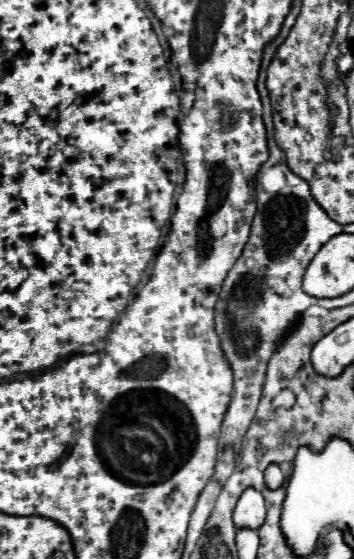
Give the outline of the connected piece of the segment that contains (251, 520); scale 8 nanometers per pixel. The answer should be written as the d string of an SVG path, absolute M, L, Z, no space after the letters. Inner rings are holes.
M248 488L236 508L234 508L234 524L236 528L250 528L250 530L258 530L266 520L266 506L264 506L264 498L258 490Z

